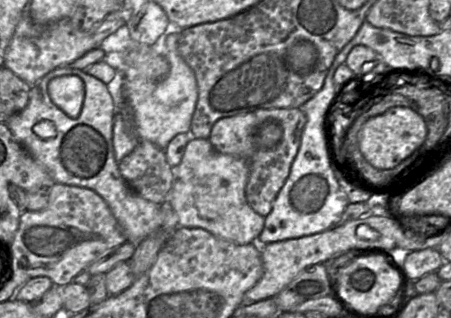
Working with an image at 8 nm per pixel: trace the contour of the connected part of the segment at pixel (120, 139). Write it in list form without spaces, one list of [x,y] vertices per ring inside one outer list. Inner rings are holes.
[[[173,33],[166,38],[164,56],[169,62],[170,70],[161,82],[155,85],[146,81],[124,81],[121,86],[123,100],[131,106],[133,117],[130,122],[124,120],[118,112],[114,115],[112,141],[117,162],[131,153],[140,140],[150,141],[165,150],[177,134],[187,133],[190,130],[198,99],[198,89],[193,70],[179,55],[179,35],[179,33]]]

